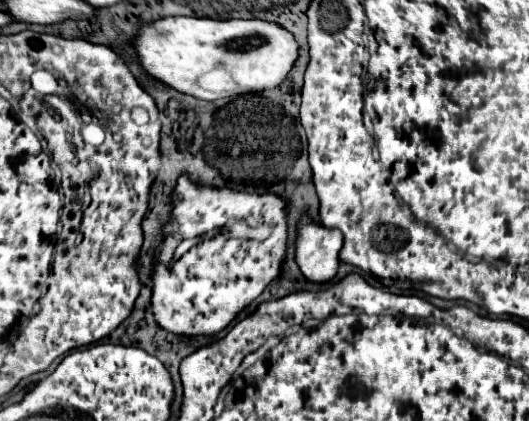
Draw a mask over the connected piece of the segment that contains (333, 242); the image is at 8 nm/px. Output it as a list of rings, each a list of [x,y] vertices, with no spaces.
[[[304,216],[298,224],[298,232],[300,236],[296,240],[296,262],[302,274],[316,284],[330,282],[340,266],[340,230],[328,230]]]

